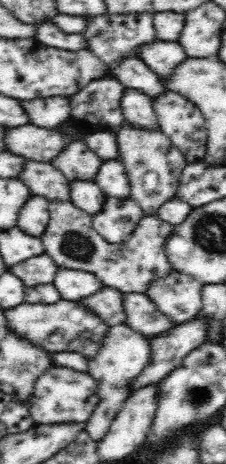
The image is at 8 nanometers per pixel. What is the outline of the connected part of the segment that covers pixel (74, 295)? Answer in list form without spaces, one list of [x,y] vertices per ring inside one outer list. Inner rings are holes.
[[[59,268],[56,273],[53,285],[61,293],[61,297],[67,301],[77,301],[81,297],[95,295],[95,291],[103,289],[103,284],[96,278],[96,275],[88,271]]]

